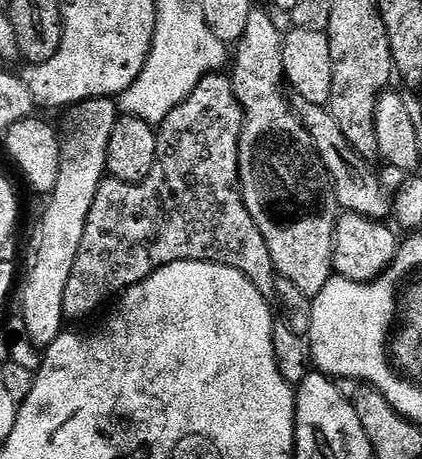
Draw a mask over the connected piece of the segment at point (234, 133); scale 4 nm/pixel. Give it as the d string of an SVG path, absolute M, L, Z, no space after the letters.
M215 73L203 77L190 95L164 117L156 131L158 156L152 165L152 173L148 173L144 182L121 183L113 177L102 180L84 225L84 241L80 241L76 265L72 265L72 273L64 289L62 313L67 320L88 318L110 298L113 300L121 296L129 287L135 287L154 271L176 261L228 265L232 269L240 269L240 273L244 273L244 277L248 277L262 295L270 297L275 294L274 262L238 189L238 146L246 115L234 92L233 82L224 76Z

